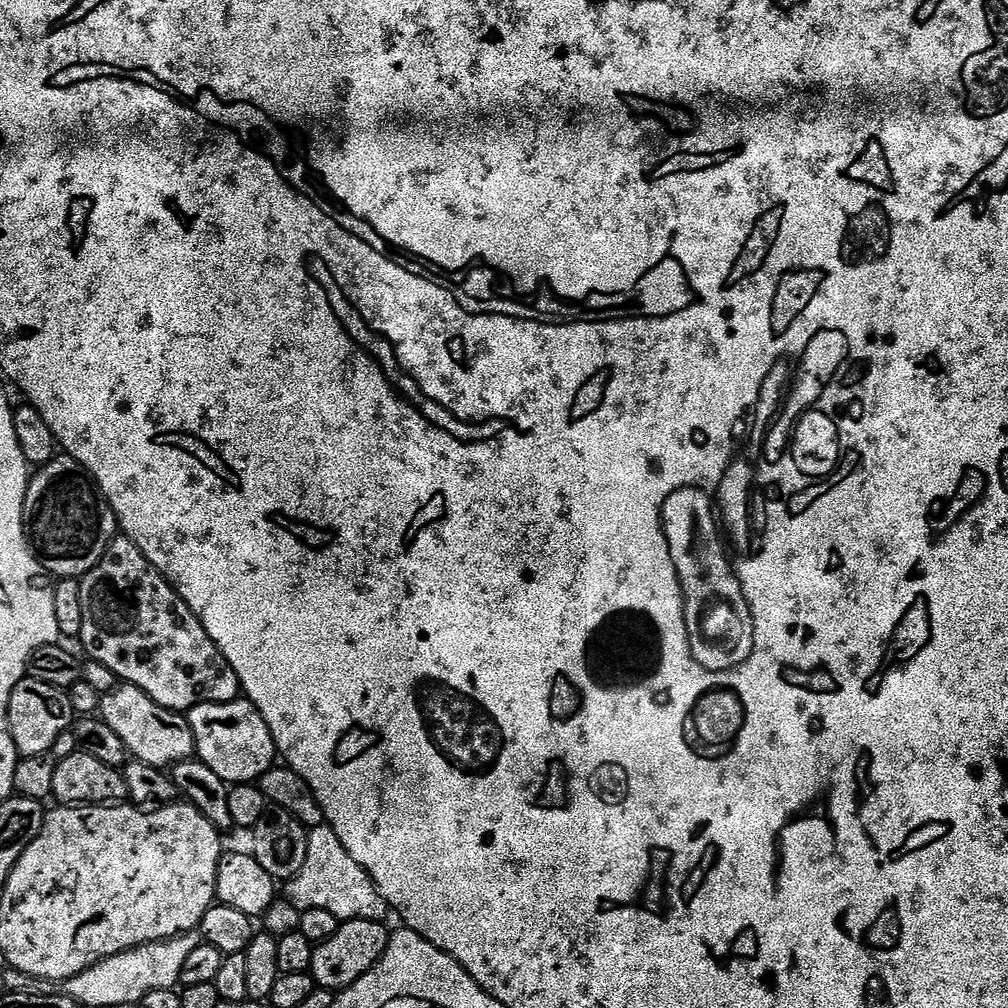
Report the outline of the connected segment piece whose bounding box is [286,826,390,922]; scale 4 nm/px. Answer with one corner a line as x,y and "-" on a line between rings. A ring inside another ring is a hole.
327,826
311,829
306,846
306,862
302,862
302,870
292,880
287,881
286,898
299,908
301,913
308,910
328,910
338,921
346,920
379,920
387,921
390,916
388,903
374,886
374,882
346,854
346,846
338,842
338,834

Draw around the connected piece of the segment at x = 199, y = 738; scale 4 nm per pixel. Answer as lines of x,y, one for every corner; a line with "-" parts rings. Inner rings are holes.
237,698
221,704
195,704
186,715
194,734
196,756
210,766
210,770
214,770
225,784
231,786
259,781
260,776
277,763
278,753
270,726
266,726
262,714
251,700

